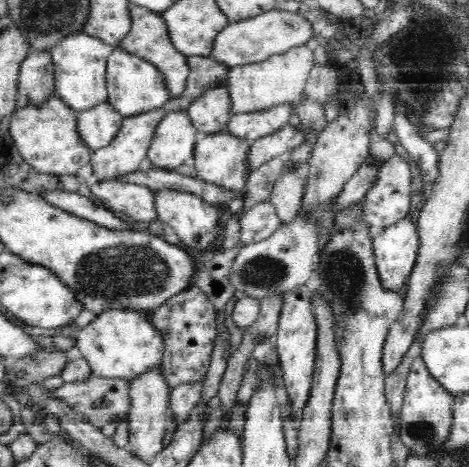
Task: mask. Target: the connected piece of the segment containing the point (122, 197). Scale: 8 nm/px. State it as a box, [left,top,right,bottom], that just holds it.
[90,180,157,223]

